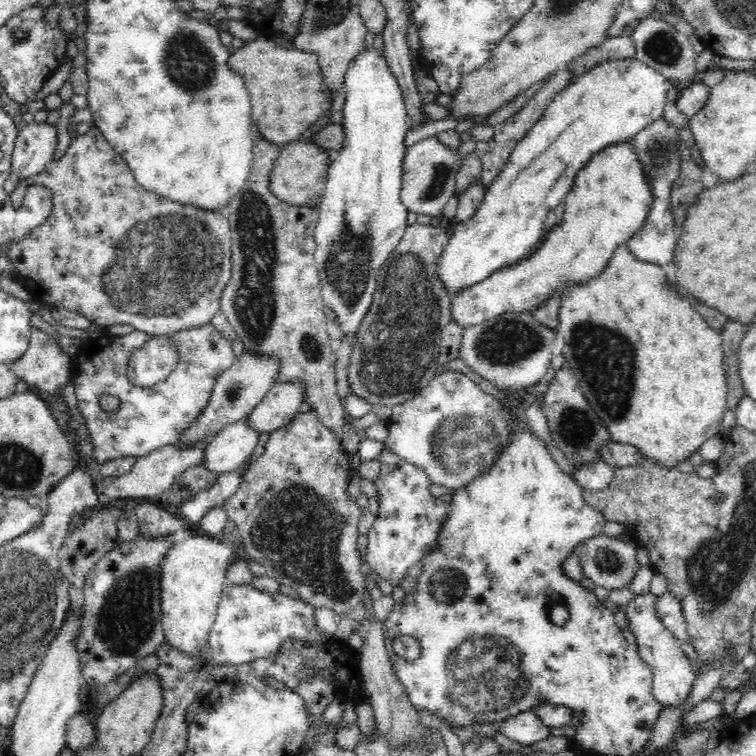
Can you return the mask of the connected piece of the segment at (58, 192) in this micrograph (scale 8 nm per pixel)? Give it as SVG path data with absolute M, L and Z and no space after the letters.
M96 126L82 129L82 132L71 140L65 154L58 160L50 162L38 175L20 180L18 187L11 195L14 208L20 209L23 206L28 188L33 185L48 188L52 192L52 212L42 226L34 228L34 231L26 235L24 240L20 240L18 244L12 244L4 253L8 261L14 265L15 272L19 276L19 284L31 294L32 301L42 303L47 308L67 308L68 311L80 314L100 327L108 328L124 324L132 326L135 330L160 337L172 336L179 331L202 327L204 324L209 324L215 314L221 313L221 296L231 279L232 272L231 225L225 212L208 211L190 204L169 202L163 197L146 191L138 185L126 159L112 148Z

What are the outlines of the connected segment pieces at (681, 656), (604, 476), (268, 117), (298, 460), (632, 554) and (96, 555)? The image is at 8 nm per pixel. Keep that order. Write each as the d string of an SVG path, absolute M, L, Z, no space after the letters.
M650 592L636 594L634 599L624 605L625 616L635 636L639 657L653 672L653 694L664 707L682 707L691 696L697 676L689 658L680 649L677 638L665 627L655 609L657 597Z
M602 459L574 466L573 476L584 489L601 491L614 480L614 467Z
M258 36L235 49L228 59L250 93L253 124L260 134L278 148L297 142L302 134L328 112L332 94L325 90L318 57L300 48L284 48L272 38Z
M310 410L296 415L286 427L269 434L264 454L244 474L240 488L226 500L227 516L236 523L240 546L250 560L260 562L269 578L294 588L299 598L315 607L330 608L344 616L363 602L362 557L356 547L358 522L364 508L347 495L351 480L349 452L338 437Z
M598 534L574 548L580 552L583 576L608 590L627 588L632 582L640 570L636 549L633 542L604 534Z
M122 508L103 509L96 517L90 517L81 528L67 535L59 552L60 572L72 586L82 589L88 573L95 564L107 552L114 550L118 546L120 541L117 533L117 522L124 513L128 512L128 510Z

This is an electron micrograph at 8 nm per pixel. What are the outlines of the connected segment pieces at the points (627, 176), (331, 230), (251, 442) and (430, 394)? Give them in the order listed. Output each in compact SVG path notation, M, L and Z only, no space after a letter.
M631 141L610 144L609 147L593 155L580 168L573 188L564 200L565 212L562 222L553 229L546 230L546 240L531 257L529 256L510 267L500 268L486 280L468 286L462 292L451 297L453 322L466 328L482 324L486 320L493 320L495 317L507 313L526 312L532 314L556 290L562 292L564 288L568 288L568 284L584 284L584 282L592 280L594 276L600 276L602 270L606 268L606 264L610 262L610 257L614 256L614 252L630 238L633 238L634 234L646 223L652 204L654 204L652 188L650 182L646 181L646 175L644 175Z
M371 47L358 52L346 70L343 90L346 97L342 109L342 127L346 131L346 140L342 142L341 151L328 165L322 200L317 207L319 220L314 233L315 262L325 306L336 313L343 336L350 336L353 338L351 342L354 342L360 324L374 300L372 294L376 292L382 265L390 259L409 228L409 212L401 198L403 160L406 154L404 137L409 128L406 125L405 100L397 80L388 68L384 51L380 54Z
M244 416L234 424L226 424L209 439L204 451L204 464L218 475L238 470L251 458L260 432L256 432Z
M447 370L436 375L414 398L392 407L392 415L386 420L390 425L385 448L412 465L423 468L431 484L456 490L470 484L482 468L492 468L501 454L500 448L508 444L512 432L510 411L493 395L482 391L462 372Z

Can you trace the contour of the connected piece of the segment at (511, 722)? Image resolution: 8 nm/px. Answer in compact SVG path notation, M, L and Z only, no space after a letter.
M533 710L520 712L510 719L498 723L500 732L522 746L530 746L546 740L550 735L548 727Z

